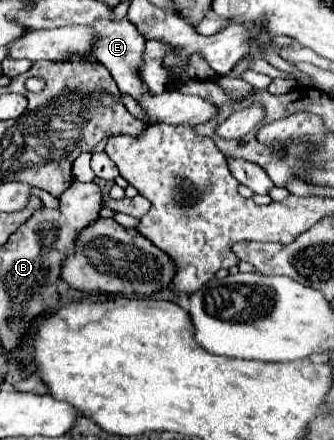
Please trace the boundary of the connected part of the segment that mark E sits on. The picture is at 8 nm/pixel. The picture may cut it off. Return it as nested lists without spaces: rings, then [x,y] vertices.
[[[124,18],[120,22],[112,22],[112,20],[98,20],[96,24],[90,26],[96,32],[96,48],[92,48],[92,56],[104,64],[108,68],[108,72],[112,74],[112,78],[116,80],[120,92],[130,94],[132,98],[146,94],[146,86],[140,82],[140,78],[136,76],[136,68],[142,62],[142,52],[144,52],[144,44],[146,40],[140,36],[140,32],[136,30],[136,26]]]

